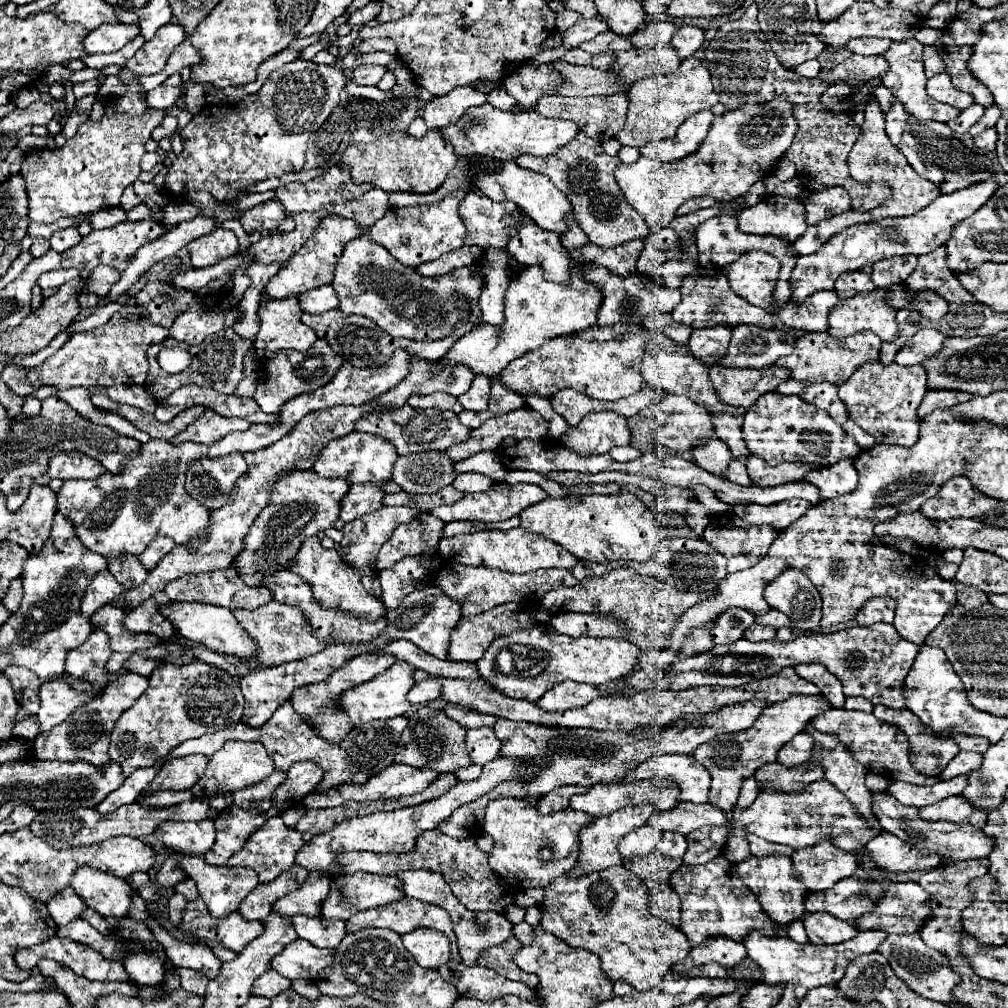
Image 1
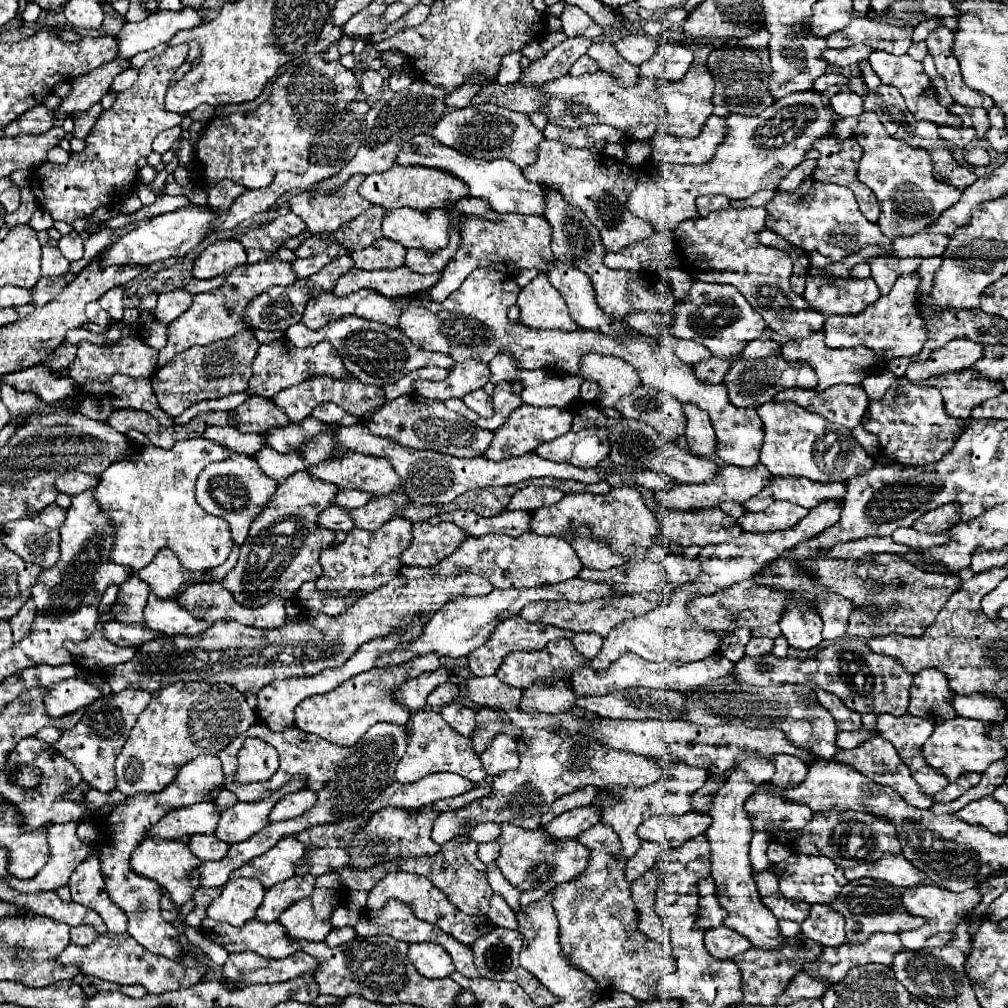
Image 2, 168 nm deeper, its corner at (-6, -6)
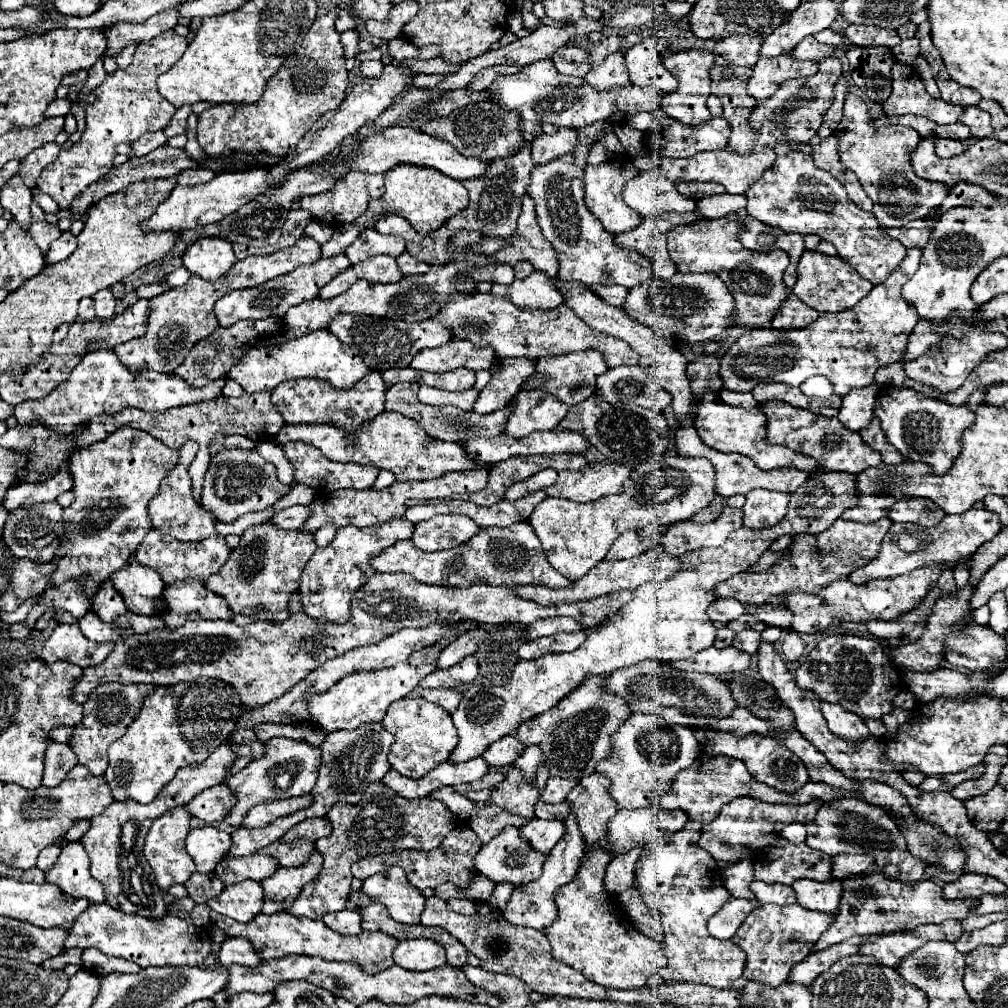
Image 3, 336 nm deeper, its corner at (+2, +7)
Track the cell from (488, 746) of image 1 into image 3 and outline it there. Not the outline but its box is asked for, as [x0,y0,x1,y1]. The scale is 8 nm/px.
[483,736,523,768]

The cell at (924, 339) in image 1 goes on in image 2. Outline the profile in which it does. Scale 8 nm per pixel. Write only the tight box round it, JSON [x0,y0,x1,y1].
[905,339,983,381]

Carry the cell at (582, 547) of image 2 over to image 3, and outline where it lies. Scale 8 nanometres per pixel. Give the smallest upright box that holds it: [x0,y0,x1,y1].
[529,456,715,580]

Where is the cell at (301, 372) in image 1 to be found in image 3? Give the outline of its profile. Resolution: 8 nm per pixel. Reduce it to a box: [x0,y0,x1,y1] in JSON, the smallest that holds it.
[271,372,387,440]

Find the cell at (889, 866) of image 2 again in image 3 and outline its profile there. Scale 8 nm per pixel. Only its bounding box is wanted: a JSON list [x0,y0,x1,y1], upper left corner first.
[831,854,873,880]

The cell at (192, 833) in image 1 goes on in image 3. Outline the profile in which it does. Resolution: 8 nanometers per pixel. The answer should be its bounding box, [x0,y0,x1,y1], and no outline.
[185,826,231,874]

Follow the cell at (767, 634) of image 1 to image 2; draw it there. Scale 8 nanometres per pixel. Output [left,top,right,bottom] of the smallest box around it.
[747,637,773,657]

